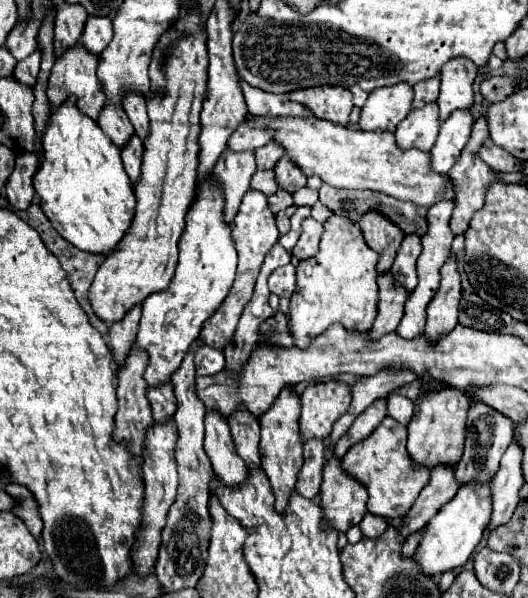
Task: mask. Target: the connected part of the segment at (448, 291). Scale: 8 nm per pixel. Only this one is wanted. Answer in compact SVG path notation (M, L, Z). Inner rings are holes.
M449 255L445 265L441 267L441 285L435 297L427 307L427 325L425 333L429 339L437 339L437 335L449 333L457 325L457 307L461 299L461 277L457 269L457 257Z

